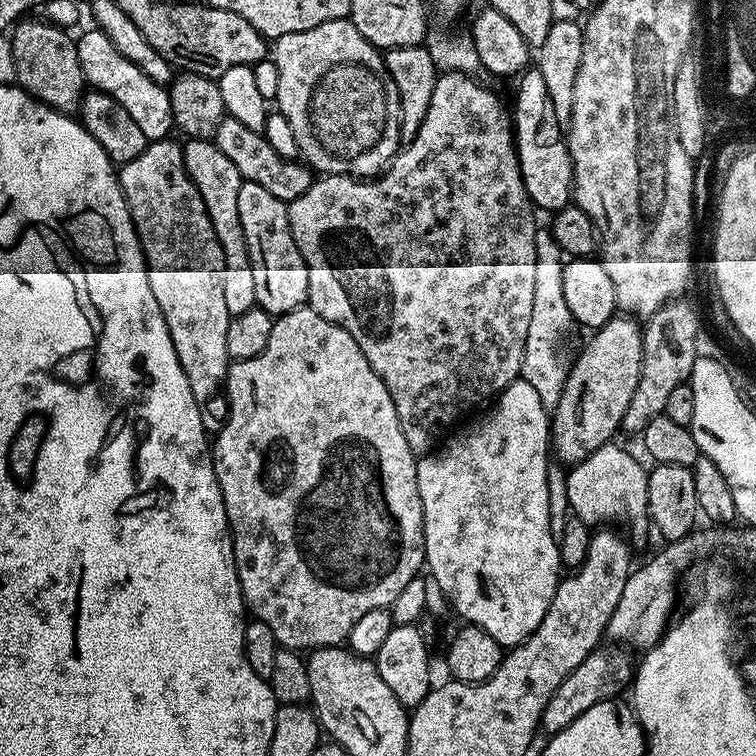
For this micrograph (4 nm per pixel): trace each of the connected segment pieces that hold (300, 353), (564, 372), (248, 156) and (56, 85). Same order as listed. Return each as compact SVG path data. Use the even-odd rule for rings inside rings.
M307 306L295 308L293 312L273 319L266 350L262 350L258 358L237 360L229 367L226 396L227 392L226 419L219 432L215 433L210 451L216 481L222 490L222 502L226 506L234 562L247 611L270 626L281 648L311 650L343 645L358 618L370 614L370 610L391 609L394 598L402 594L406 582L421 575L426 564L424 515L416 477L418 458L410 446L406 446L406 434L402 434L402 426L398 422L398 410L386 390L384 380L372 369L370 362L366 362L366 354L362 354L358 342L350 338L345 328L334 322L326 322L322 314Z
M540 230L536 234L536 261L534 262L534 310L530 314L530 330L526 330L526 350L522 358L520 376L542 398L545 408L554 410L562 398L564 380L568 376L569 365L564 364L564 343L574 329L570 306L562 294L562 274L566 257L551 231Z
M225 116L218 122L214 142L230 162L234 162L234 170L238 170L241 181L249 180L258 182L258 186L263 186L269 194L274 194L274 198L285 202L291 202L294 198L302 198L306 190L310 190L314 179L313 169L299 159L287 160L266 142L263 132L250 130L250 126L242 126L238 118Z
M21 19L10 32L16 71L15 83L55 112L75 113L80 107L80 97L86 88L84 71L78 62L75 39L65 29L51 24L49 20L28 19Z

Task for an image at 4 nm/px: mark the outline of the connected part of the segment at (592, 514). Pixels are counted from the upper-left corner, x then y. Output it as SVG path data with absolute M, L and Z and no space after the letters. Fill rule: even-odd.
M609 442L602 445L598 451L594 454L590 454L590 458L586 458L582 462L578 462L577 464L571 465L567 469L568 477L566 478L566 494L568 495L568 506L571 512L571 515L575 517L575 519L580 520L584 524L589 526L621 526L620 524L625 524L626 527L632 531L631 539L633 541L636 540L644 540L648 536L648 532L650 533L650 521L648 519L648 474L649 469L647 467L643 468L642 465L639 464L638 461L635 460L634 457L631 456L630 453L627 452L624 448L619 448L616 445L616 442Z

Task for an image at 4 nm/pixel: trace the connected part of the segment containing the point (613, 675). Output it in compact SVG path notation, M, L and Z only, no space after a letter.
M601 646L594 649L580 665L573 670L554 690L550 702L546 702L546 710L540 719L540 728L548 734L561 732L574 718L586 714L590 706L598 706L603 700L615 700L621 695L620 691L627 689L634 679L634 660L627 656L629 653L620 646Z

